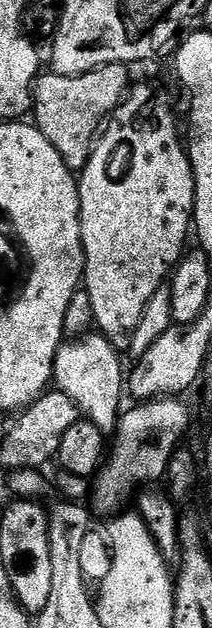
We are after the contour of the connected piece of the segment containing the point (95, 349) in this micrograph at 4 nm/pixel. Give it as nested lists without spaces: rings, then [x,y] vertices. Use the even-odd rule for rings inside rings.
[[[85,334],[63,343],[54,359],[53,383],[57,391],[68,394],[68,398],[76,402],[79,413],[107,434],[117,429],[124,408],[124,372],[122,376],[122,360],[118,356],[121,356],[119,349],[114,348],[106,336]]]

